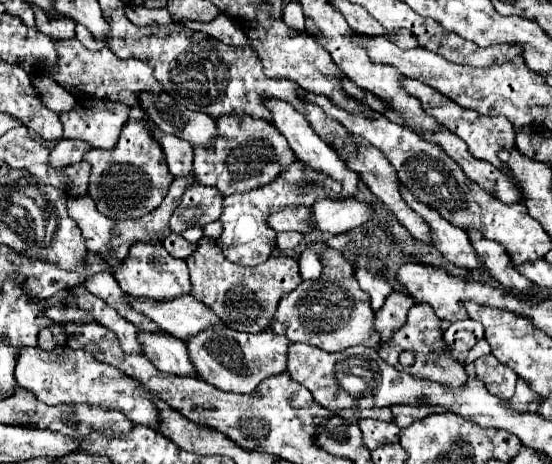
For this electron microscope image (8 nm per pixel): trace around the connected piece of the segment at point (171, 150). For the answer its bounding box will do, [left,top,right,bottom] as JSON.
[149,123,193,177]

